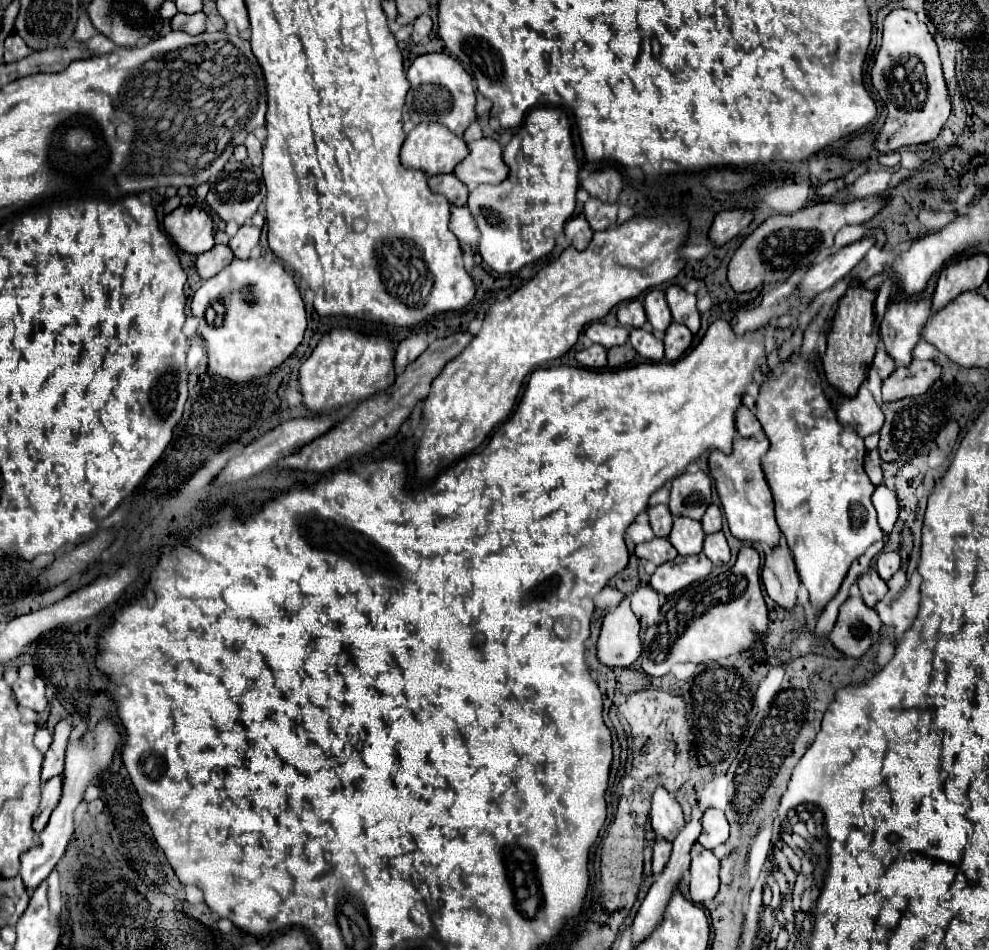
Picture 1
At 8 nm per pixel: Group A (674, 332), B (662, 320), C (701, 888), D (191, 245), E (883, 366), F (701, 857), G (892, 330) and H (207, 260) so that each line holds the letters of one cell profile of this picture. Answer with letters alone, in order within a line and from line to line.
A
B
C F
D
E
G
H

